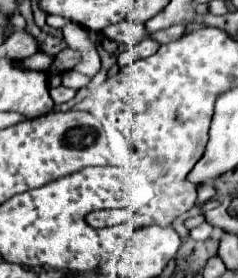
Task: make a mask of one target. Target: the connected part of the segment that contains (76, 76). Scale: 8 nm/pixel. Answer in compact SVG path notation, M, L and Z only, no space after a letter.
M70 70L62 74L62 85L76 90L85 87L90 80L89 77L80 74L75 70Z

